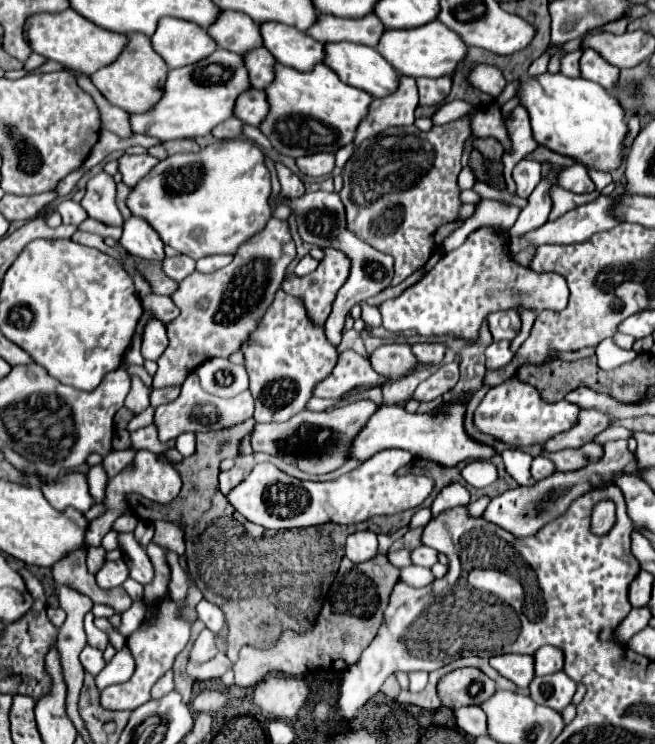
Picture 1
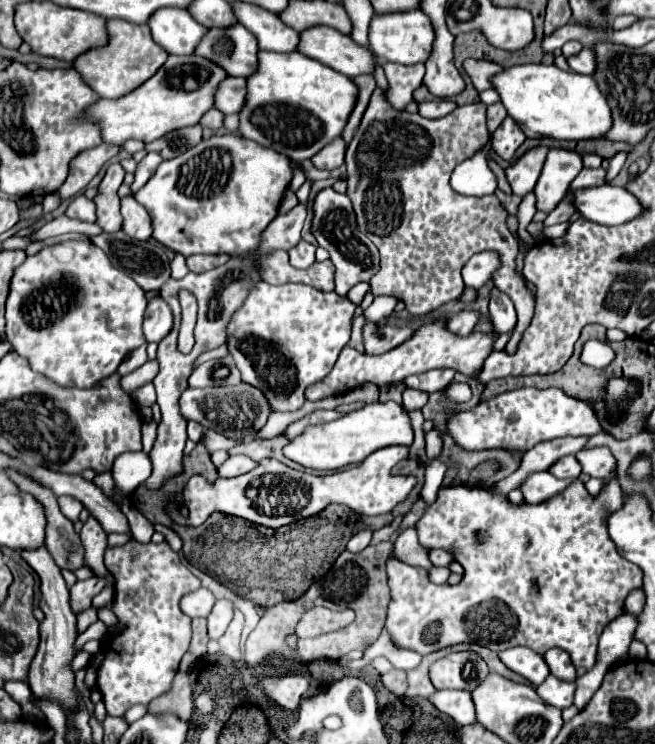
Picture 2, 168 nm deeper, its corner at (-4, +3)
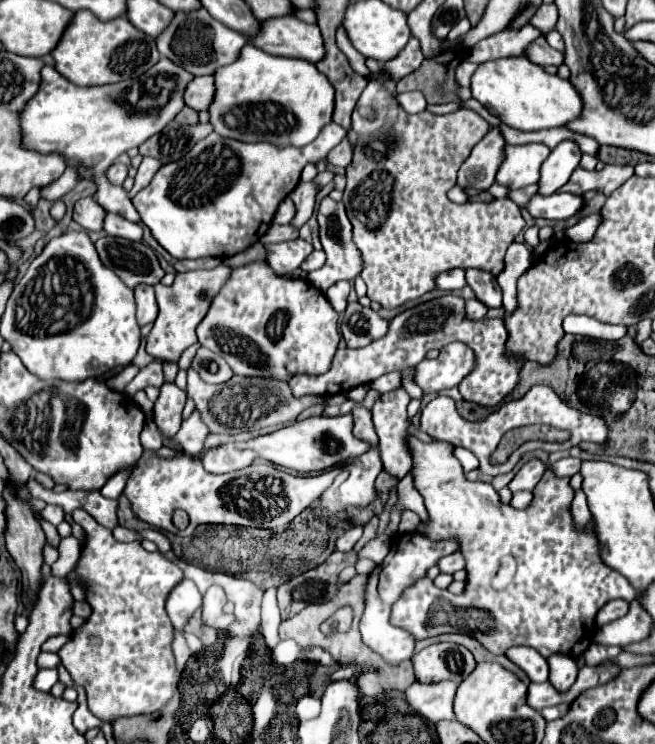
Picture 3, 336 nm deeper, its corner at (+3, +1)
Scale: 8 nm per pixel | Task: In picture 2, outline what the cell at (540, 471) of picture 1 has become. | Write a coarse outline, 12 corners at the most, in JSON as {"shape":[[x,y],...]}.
{"shape":[[574,455],[562,457],[548,469],[558,479],[576,479],[580,463]]}

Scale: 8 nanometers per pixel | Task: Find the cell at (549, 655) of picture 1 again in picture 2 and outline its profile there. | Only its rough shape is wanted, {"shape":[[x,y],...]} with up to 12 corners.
{"shape":[[564,649],[544,655],[550,673],[564,681],[576,679],[576,669]]}

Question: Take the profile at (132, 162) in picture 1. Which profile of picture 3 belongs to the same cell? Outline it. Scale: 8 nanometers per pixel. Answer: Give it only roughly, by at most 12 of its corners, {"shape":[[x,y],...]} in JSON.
{"shape":[[143,157],[131,197],[151,183],[161,163],[153,157]]}

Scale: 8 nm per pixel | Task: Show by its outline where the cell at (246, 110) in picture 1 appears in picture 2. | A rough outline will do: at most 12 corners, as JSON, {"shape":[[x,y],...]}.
{"shape":[[228,77],[216,93],[216,109],[240,113],[246,79]]}

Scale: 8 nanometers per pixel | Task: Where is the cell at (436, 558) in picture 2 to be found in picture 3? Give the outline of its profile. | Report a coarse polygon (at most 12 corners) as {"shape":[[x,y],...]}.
{"shape":[[451,553],[439,561],[443,573],[465,569],[463,555]]}

